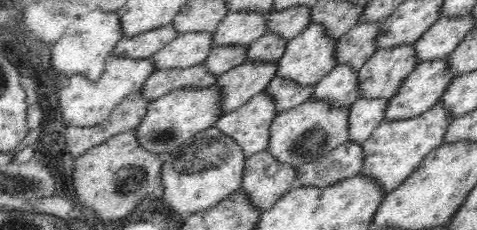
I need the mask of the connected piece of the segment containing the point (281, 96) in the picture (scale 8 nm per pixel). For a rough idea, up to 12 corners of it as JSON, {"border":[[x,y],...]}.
{"border":[[274,77],[263,92],[278,101],[278,111],[310,99],[314,85]]}

